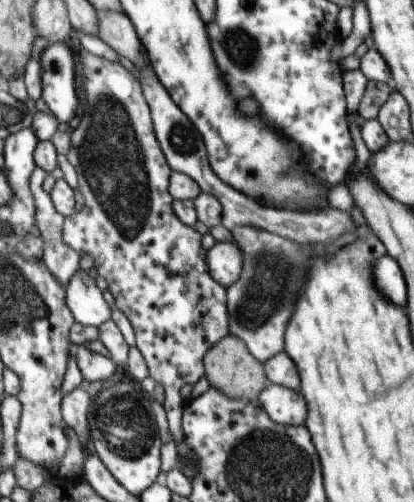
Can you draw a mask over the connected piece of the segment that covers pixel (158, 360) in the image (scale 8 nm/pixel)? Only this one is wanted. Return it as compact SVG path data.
M76 42L75 47L77 50L77 62L79 62L78 72L80 77L81 101L79 114L75 120L78 124L71 133L71 150L67 152L66 157L77 172L77 180L79 180L78 189L85 198L85 204L83 204L79 212L75 211L75 214L71 214L71 216L65 218L65 222L63 223L63 240L65 240L65 244L69 248L75 249L75 252L78 252L80 257L89 254L95 260L93 267L97 270L96 274L101 276L101 278L105 278L107 288L113 294L117 308L129 319L135 332L136 347L140 350L148 366L148 376L154 378L155 382L162 384L165 389L165 402L163 402L163 406L169 428L171 428L171 434L173 434L173 440L175 440L178 449L179 462L181 462L180 470L189 480L192 480L193 476L197 474L199 460L197 460L197 456L193 454L193 451L191 452L191 448L187 446L185 436L183 436L185 401L181 398L180 390L187 384L194 386L203 376L206 376L207 370L204 368L204 356L211 347L215 346L221 339L224 339L230 334L231 322L227 304L227 289L213 278L208 271L208 262L205 262L205 252L203 252L203 246L201 246L201 234L194 227L190 227L181 221L175 213L173 204L175 201L168 190L168 183L171 180L173 170L168 164L163 149L160 147L160 141L157 140L155 125L152 123L151 106L144 96L143 85L140 83L140 80L136 75L126 71L121 63L110 62L105 60L105 58L94 56L91 52L77 45Z

